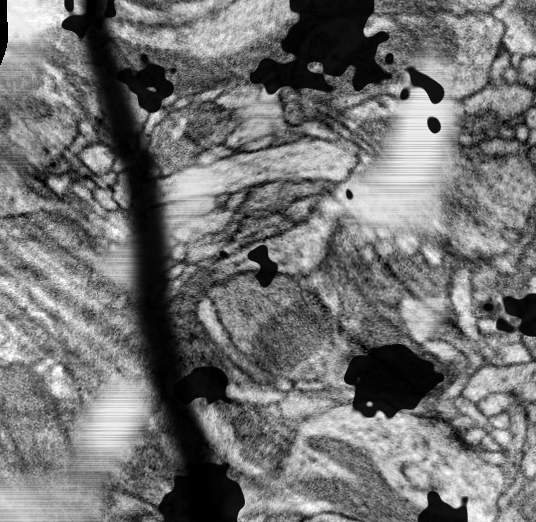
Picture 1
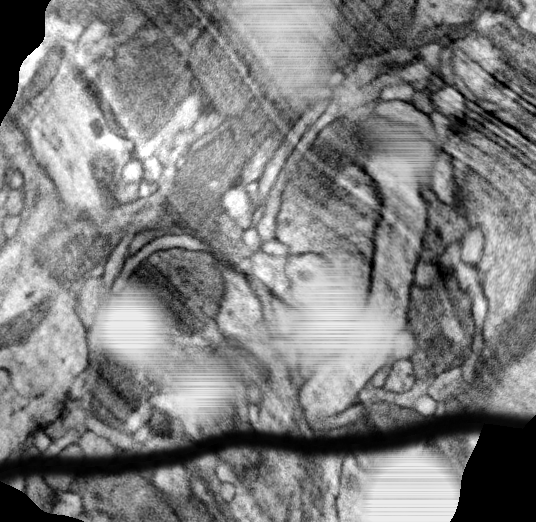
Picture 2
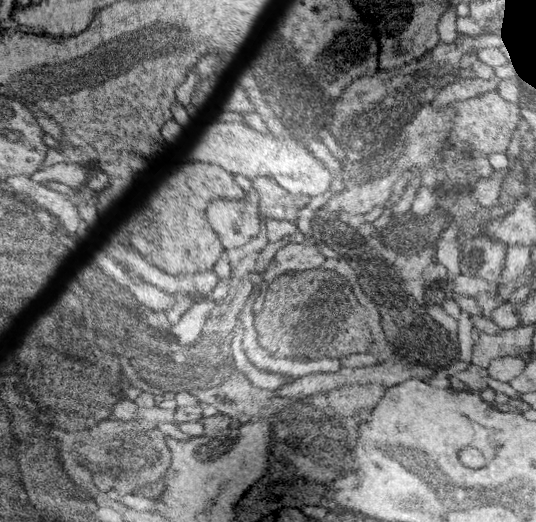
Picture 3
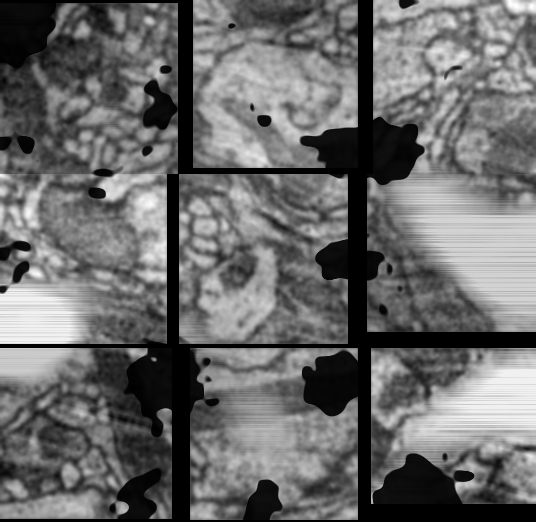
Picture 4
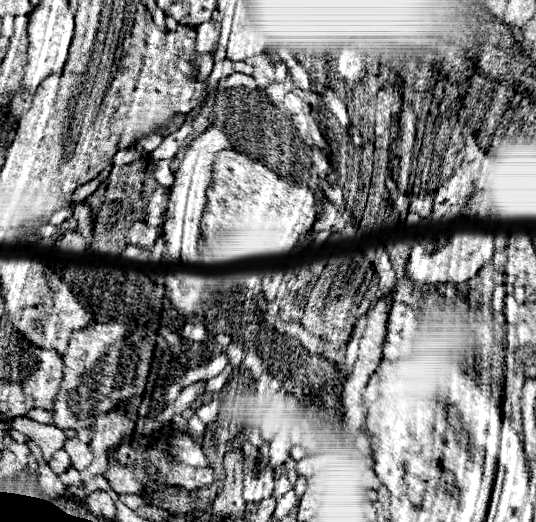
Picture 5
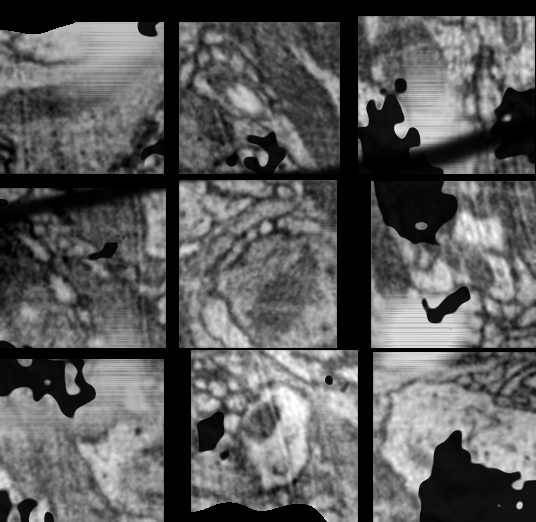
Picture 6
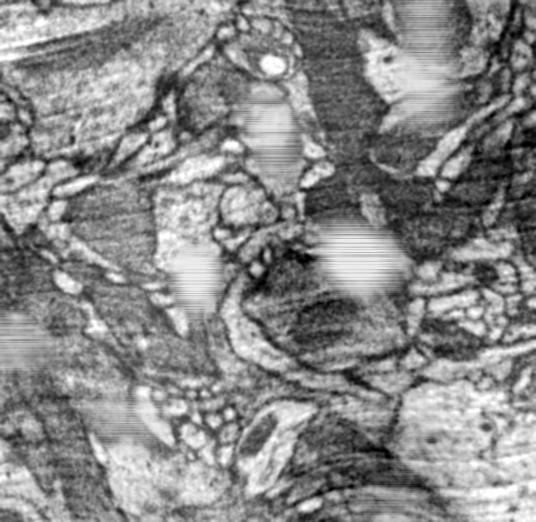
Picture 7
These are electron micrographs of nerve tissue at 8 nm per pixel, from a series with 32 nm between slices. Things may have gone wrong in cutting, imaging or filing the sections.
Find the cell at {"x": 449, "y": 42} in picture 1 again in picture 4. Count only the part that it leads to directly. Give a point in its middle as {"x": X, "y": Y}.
{"x": 457, "y": 354}

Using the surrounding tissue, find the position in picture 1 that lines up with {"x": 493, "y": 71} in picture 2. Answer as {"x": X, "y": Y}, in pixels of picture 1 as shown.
{"x": 36, "y": 117}

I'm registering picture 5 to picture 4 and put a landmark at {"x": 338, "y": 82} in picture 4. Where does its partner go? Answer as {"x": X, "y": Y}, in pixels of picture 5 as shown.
{"x": 408, "y": 503}

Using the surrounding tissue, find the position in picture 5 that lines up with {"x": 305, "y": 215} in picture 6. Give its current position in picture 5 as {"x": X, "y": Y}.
{"x": 261, "y": 283}

